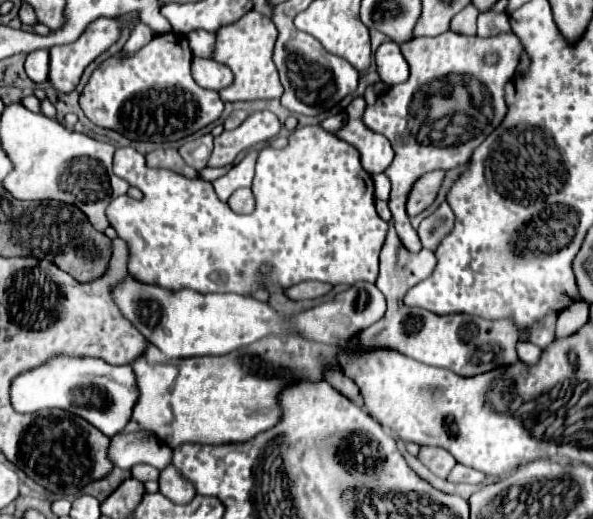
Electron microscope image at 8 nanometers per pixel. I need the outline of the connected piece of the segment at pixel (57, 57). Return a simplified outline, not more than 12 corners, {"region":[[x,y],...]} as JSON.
{"region":[[96,18],[76,42],[50,48],[48,82],[64,94],[120,38],[120,18]]}

